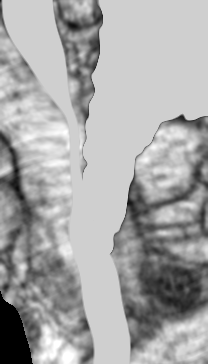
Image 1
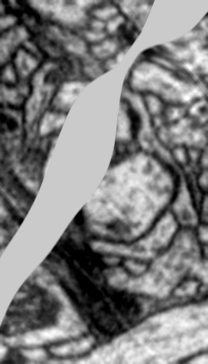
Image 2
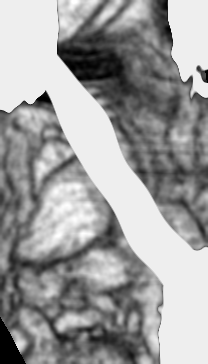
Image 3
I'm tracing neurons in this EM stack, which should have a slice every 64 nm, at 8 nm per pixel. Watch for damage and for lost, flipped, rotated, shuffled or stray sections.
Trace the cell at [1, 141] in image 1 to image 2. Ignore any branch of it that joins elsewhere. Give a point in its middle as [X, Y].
[13, 97]

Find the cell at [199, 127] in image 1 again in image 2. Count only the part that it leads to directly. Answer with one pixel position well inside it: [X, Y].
[126, 201]

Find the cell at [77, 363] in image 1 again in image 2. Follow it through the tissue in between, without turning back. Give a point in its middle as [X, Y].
[77, 348]

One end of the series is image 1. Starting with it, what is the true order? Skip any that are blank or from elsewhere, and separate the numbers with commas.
1, 3, 2

